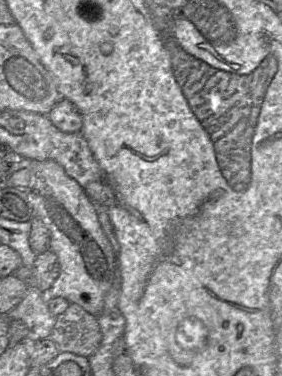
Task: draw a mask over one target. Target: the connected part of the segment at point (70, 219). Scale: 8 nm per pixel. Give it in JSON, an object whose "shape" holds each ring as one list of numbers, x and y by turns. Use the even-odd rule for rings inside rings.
{"shape":[[53,160,29,162,30,183,27,189,32,207,32,218,39,219,50,233,50,250,58,258,60,273,53,285,44,293,46,299,62,297,81,306,90,314,98,317,104,307,104,298,112,286,115,275,115,254,113,247,104,234,96,215,95,205,83,188]]}

